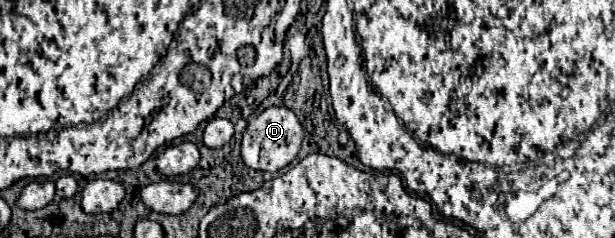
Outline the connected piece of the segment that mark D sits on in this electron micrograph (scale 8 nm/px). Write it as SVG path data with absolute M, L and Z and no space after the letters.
M270 107L256 115L254 119L250 119L242 137L242 159L252 169L280 171L282 167L290 165L296 159L302 139L304 129L294 111L290 111L288 107Z

